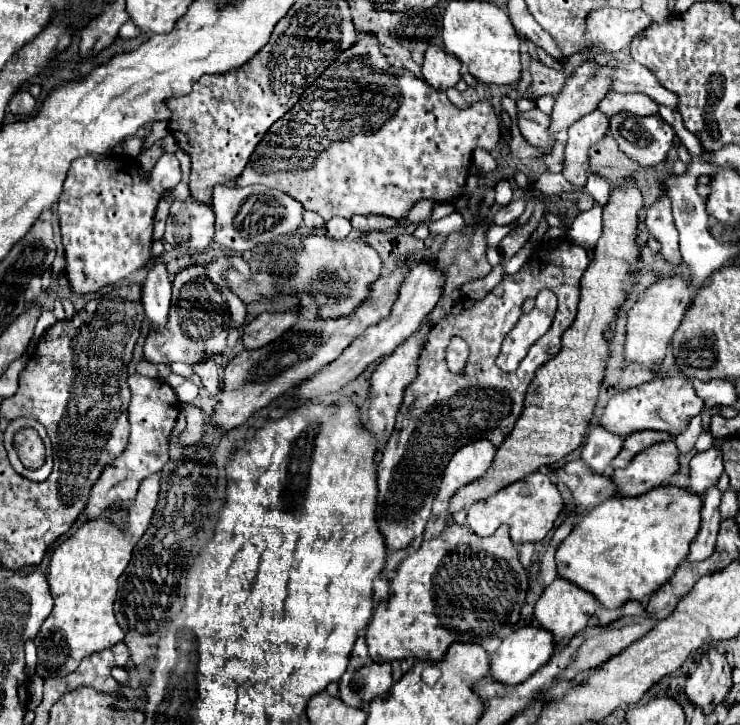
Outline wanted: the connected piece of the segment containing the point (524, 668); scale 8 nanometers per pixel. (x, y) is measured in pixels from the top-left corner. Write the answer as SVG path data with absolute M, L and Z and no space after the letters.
M522 627L502 641L492 655L490 673L496 681L512 687L538 671L554 651L554 635L542 627Z

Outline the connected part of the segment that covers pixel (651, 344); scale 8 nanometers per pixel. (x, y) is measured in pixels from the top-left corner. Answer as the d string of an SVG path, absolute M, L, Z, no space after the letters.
M672 275L662 279L646 289L644 299L640 299L628 311L628 325L626 325L626 341L624 341L624 361L632 365L644 365L650 371L662 369L662 361L668 353L670 341L674 331L678 329L684 311L688 309L692 299L690 287L682 275Z

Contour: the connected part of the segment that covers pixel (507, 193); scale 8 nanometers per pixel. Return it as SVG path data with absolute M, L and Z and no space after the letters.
M496 179L494 193L496 193L496 203L498 205L508 205L512 201L512 187L510 187L508 179Z

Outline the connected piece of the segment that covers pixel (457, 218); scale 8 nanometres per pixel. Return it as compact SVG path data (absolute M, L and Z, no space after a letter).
M452 211L450 215L446 215L446 217L442 217L442 219L434 221L434 223L430 223L430 233L432 233L432 235L448 237L450 233L464 229L464 225L466 225L464 215L458 213L458 211Z

